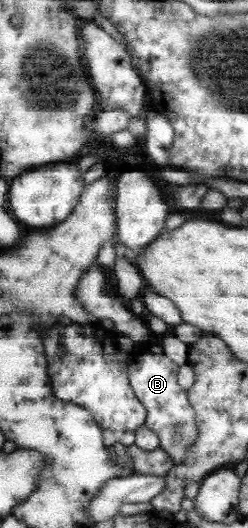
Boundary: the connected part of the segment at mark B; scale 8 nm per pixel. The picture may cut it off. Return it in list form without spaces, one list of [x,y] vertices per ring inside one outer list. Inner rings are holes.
[[[157,345],[151,349],[151,353],[137,357],[137,361],[129,360],[130,384],[147,408],[146,426],[160,435],[160,447],[171,455],[176,465],[181,465],[188,457],[189,450],[196,445],[200,431],[188,390],[183,389],[178,382],[180,365],[169,359],[163,353],[163,348]]]

